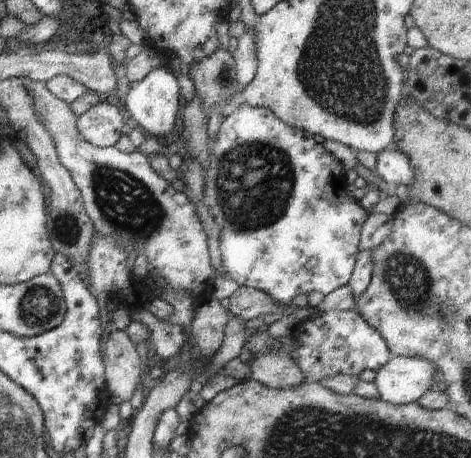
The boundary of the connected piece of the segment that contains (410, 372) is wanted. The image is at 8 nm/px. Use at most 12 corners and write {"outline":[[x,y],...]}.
{"outline":[[394,356],[376,371],[380,399],[417,403],[436,388],[428,358]]}

